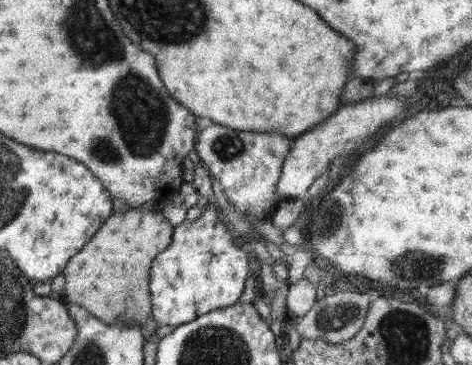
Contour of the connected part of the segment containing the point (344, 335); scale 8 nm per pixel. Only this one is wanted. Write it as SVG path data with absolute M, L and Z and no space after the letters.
M336 291L331 296L317 300L314 306L304 315L298 317L296 329L303 339L321 340L329 343L343 343L351 339L364 324L371 303L370 295L353 291Z

